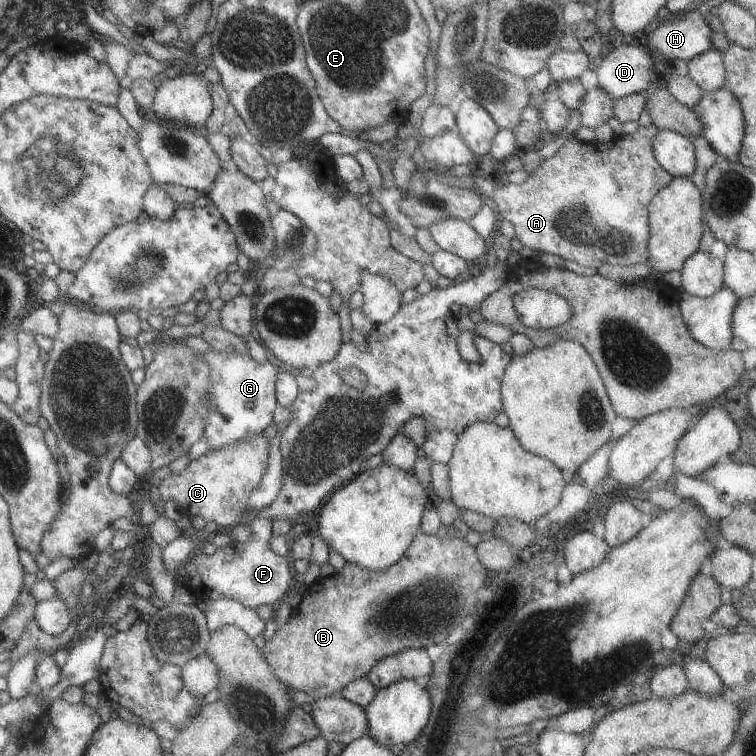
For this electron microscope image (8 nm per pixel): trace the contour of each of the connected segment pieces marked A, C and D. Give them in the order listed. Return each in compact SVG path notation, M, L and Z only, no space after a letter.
M649 124L645 127L638 127L633 134L613 136L613 138L606 144L599 144L597 142L580 142L576 139L566 140L566 142L560 146L555 154L547 160L541 160L539 165L531 172L527 172L527 177L520 184L503 184L501 188L493 188L489 192L489 199L493 200L495 206L497 206L497 216L500 220L507 221L513 225L514 238L517 238L523 247L530 248L531 250L537 250L539 253L549 253L563 260L569 260L575 262L583 267L592 267L597 269L602 263L608 263L609 265L621 265L625 267L636 265L637 263L646 264L647 262L647 206L651 201L651 198L671 180L671 176L658 166L658 163L653 157L651 144L653 136L657 132L657 128L653 124Z
M257 434L257 438L253 440L235 442L233 446L225 446L225 448L213 450L213 452L206 452L203 456L189 461L180 472L169 473L159 482L157 487L161 504L167 500L173 500L181 515L186 515L188 518L200 516L206 522L215 522L217 526L227 531L239 524L241 514L245 514L245 510L247 510L245 502L247 502L249 494L259 485L266 470L267 458L268 446L261 434Z
M643 43L613 48L594 70L597 79L595 88L605 92L611 100L644 91L648 84L653 83L650 54Z

